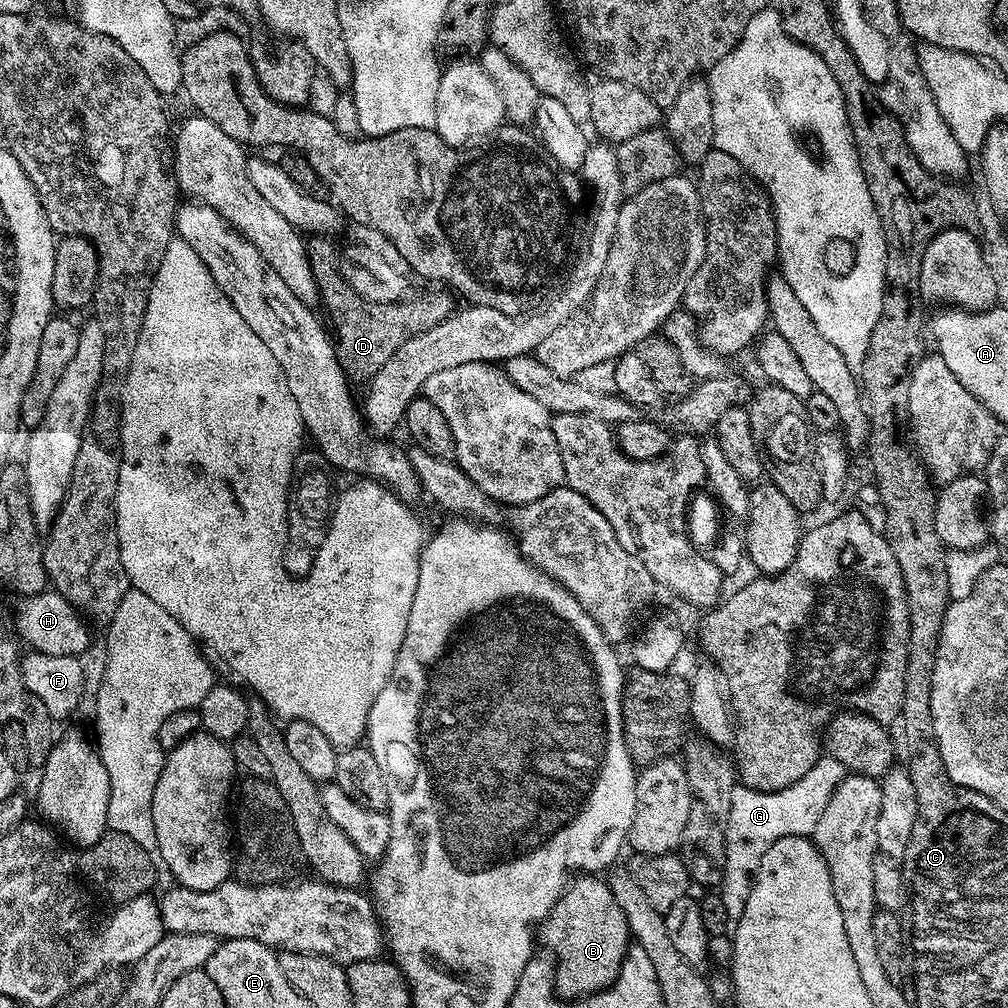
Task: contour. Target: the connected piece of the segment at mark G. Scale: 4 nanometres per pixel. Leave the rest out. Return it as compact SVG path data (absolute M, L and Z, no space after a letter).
M821 754L794 782L794 786L786 786L786 790L777 792L759 792L753 788L738 786L734 794L730 794L730 822L726 822L726 866L724 882L719 885L718 894L726 905L729 921L742 918L742 910L746 910L746 902L750 898L750 890L754 886L754 878L758 866L762 866L762 854L778 842L778 838L787 836L811 837L818 826L818 818L822 818L822 810L826 810L826 802L834 794L836 787L843 782L846 769L833 756Z

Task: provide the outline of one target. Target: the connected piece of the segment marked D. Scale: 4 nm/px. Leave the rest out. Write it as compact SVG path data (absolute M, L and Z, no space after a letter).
M313 235L307 241L308 261L316 279L318 300L321 305L324 303L324 308L328 311L327 323L334 337L336 358L344 375L352 382L368 382L372 376L378 374L378 370L382 370L382 366L386 366L386 362L393 356L394 350L402 346L402 342L447 320L454 311L453 297L444 291L445 293L428 292L417 300L405 298L399 304L370 302L354 294L346 278L342 278L338 267L338 248L335 248L332 242L329 237L318 235Z

